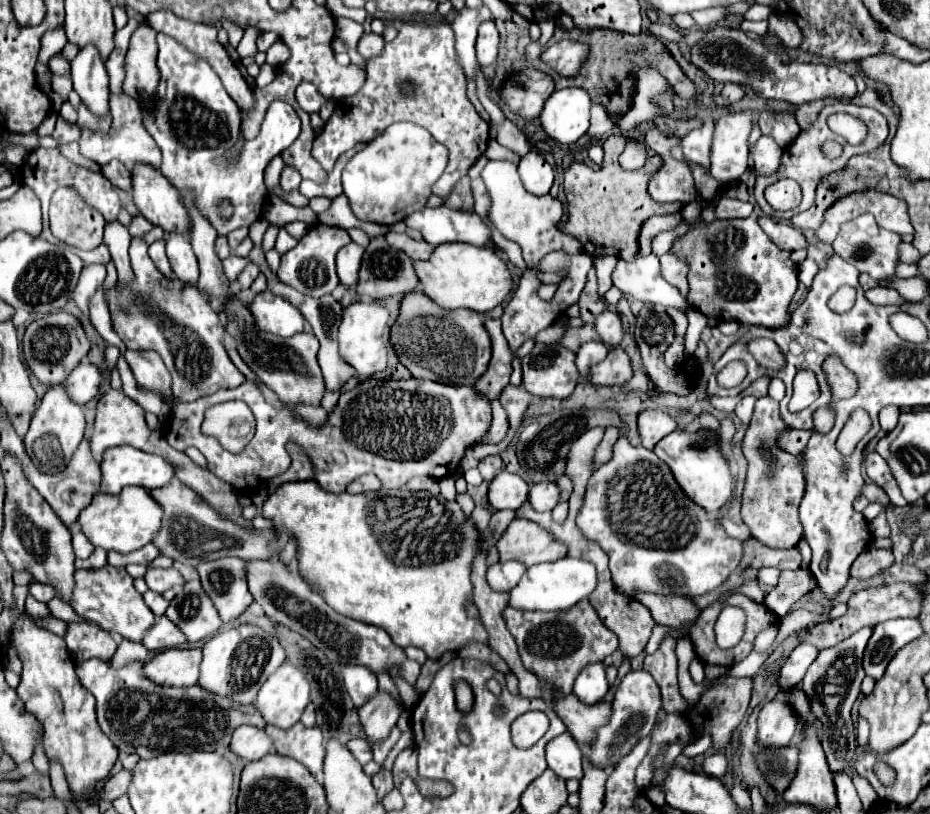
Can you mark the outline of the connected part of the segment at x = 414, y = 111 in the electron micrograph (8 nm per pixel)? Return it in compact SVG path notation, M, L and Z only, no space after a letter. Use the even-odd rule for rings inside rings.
M406 23L402 25L402 29L398 31L396 39L392 43L386 43L382 55L372 57L366 61L366 71L368 71L368 79L364 83L364 87L354 95L348 97L346 101L342 101L340 105L336 105L332 117L328 119L328 123L324 125L324 129L316 135L314 139L314 149L312 155L314 159L326 169L332 171L336 159L352 149L358 143L368 143L372 141L376 135L384 133L386 127L390 127L396 121L410 121L416 125L422 125L424 129L430 131L430 135L444 143L450 151L450 161L448 167L444 171L444 175L436 181L436 185L432 187L432 193L438 197L448 195L448 191L452 191L452 187L468 173L468 169L474 165L474 161L486 151L488 145L488 123L480 119L480 115L476 113L474 105L468 101L466 97L466 77L462 73L462 67L456 61L454 55L454 33L450 25L436 25L436 27L422 27L422 25L414 25L414 23ZM410 81L418 87L418 97L408 99L400 93L400 83Z

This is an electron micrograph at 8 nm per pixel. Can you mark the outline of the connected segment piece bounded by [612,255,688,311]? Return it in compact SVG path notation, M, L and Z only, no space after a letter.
M636 257L634 261L618 261L618 267L612 273L614 285L630 297L636 297L644 303L654 303L660 307L676 307L676 309L686 309L688 303L672 287L660 277L660 263L658 257Z

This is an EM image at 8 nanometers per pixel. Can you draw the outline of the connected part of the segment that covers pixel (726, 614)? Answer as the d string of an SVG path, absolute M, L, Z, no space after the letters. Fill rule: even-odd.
M734 606L724 607L715 623L715 636L722 649L730 649L740 643L744 635L746 616L742 609Z

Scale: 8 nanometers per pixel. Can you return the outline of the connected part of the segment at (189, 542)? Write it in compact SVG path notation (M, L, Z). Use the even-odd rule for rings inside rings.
M172 477L164 487L152 489L150 495L156 499L156 503L160 503L164 511L162 527L156 533L156 539L152 539L152 543L158 547L160 555L172 557L176 563L198 567L204 561L214 561L228 555L236 555L244 561L268 559L272 555L268 545L270 541L274 541L274 533L268 537L258 535L256 531L246 531L222 519L216 511L212 511L212 507L208 507L202 497L198 497L196 491L186 487L178 477Z

